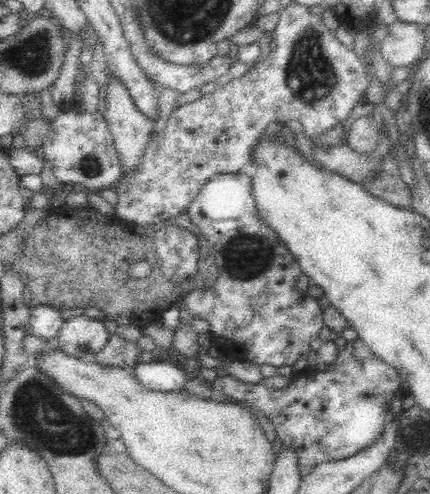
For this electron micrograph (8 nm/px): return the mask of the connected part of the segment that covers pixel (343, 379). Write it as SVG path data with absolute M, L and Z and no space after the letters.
M356 339L347 342L344 348L339 347L334 362L297 374L290 384L280 390L270 390L265 382L245 383L230 375L217 376L211 382L211 388L228 395L233 402L259 405L274 425L281 446L291 448L296 453L300 476L304 478L320 463L348 458L374 444L392 418L392 402L395 396L402 393L402 381L396 368L388 366L362 340Z

